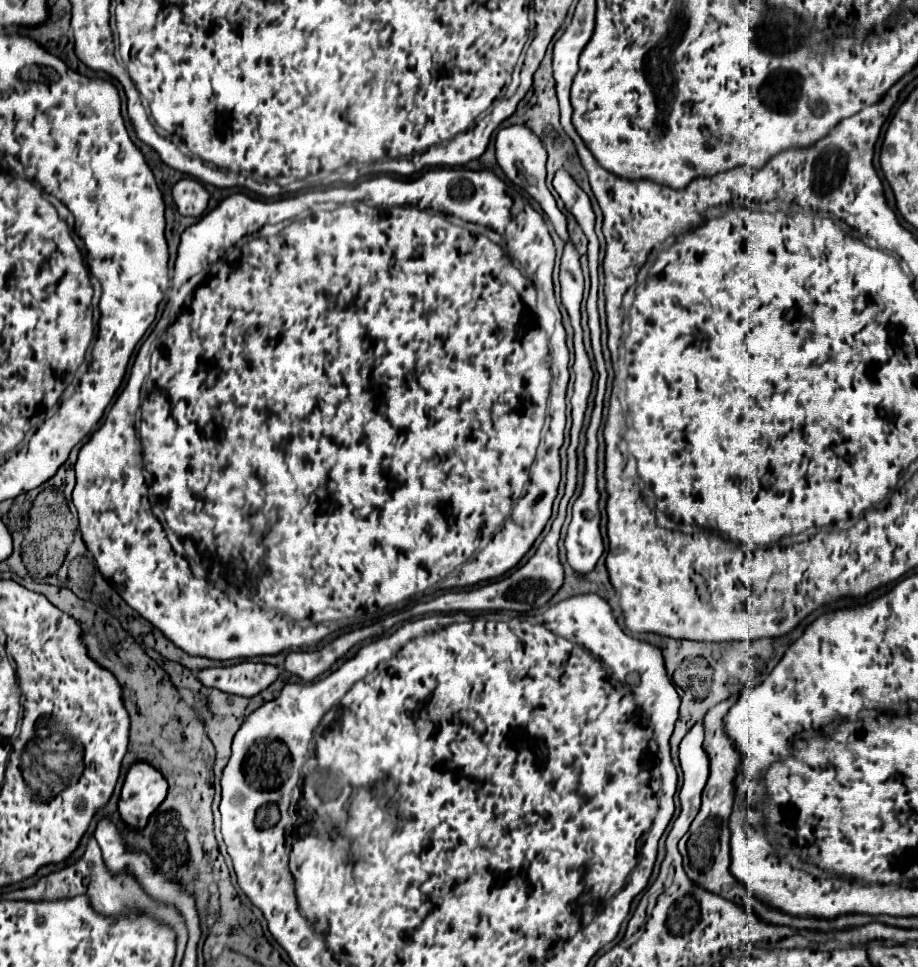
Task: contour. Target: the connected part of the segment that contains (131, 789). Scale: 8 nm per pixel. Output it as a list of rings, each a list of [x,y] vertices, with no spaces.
[[[148,762],[132,764],[118,802],[124,822],[134,828],[144,828],[150,814],[162,804],[166,792],[168,782],[156,768]]]

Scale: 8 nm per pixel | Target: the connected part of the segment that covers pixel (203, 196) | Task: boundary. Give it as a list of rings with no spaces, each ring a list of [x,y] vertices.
[[[192,178],[180,180],[172,188],[172,196],[178,206],[178,212],[182,216],[194,216],[194,218],[204,214],[204,210],[208,208],[208,200],[210,200],[206,188],[198,180],[192,180]]]

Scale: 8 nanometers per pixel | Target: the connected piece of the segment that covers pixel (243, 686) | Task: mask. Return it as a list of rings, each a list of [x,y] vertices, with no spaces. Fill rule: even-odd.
[[[242,662],[236,666],[226,668],[206,668],[196,674],[198,682],[208,688],[218,688],[228,694],[240,694],[240,696],[254,696],[256,692],[262,692],[278,678],[280,670],[276,666],[268,664],[254,664],[254,662]]]

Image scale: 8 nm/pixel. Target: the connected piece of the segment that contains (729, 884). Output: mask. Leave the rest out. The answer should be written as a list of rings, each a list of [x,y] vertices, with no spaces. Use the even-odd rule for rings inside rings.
[[[710,710],[704,716],[704,750],[708,754],[710,760],[710,776],[706,782],[706,788],[702,792],[702,806],[698,816],[694,818],[688,834],[680,840],[680,854],[684,856],[684,870],[688,874],[688,878],[712,892],[712,894],[720,894],[722,898],[742,904],[752,916],[756,914],[758,920],[766,922],[766,924],[776,924],[776,926],[788,926],[792,928],[792,916],[784,916],[782,912],[776,912],[772,908],[768,908],[766,904],[758,902],[756,898],[748,896],[748,890],[730,874],[730,830],[728,830],[728,818],[732,814],[732,796],[734,796],[734,778],[738,774],[738,764],[740,764],[740,756],[738,752],[732,748],[732,742],[728,738],[724,738],[724,730],[722,730],[722,718],[724,718],[722,710],[720,714],[714,714],[714,710]]]

